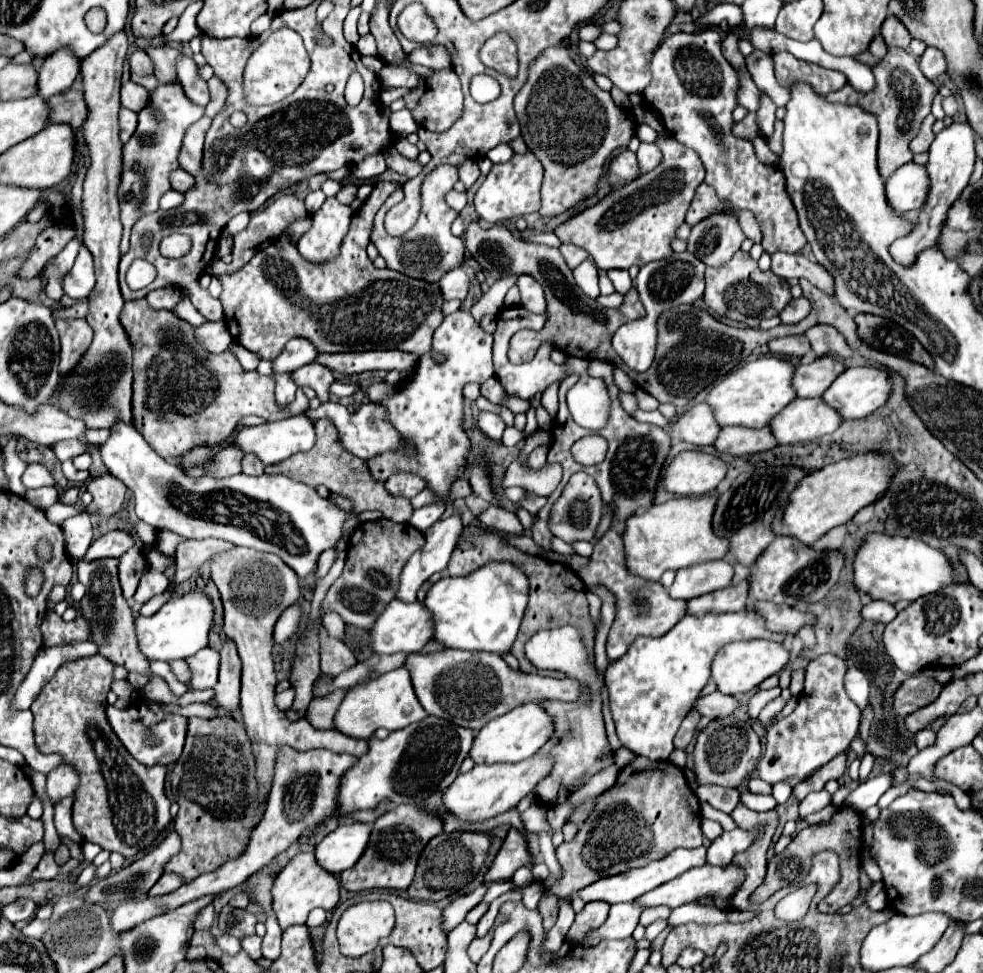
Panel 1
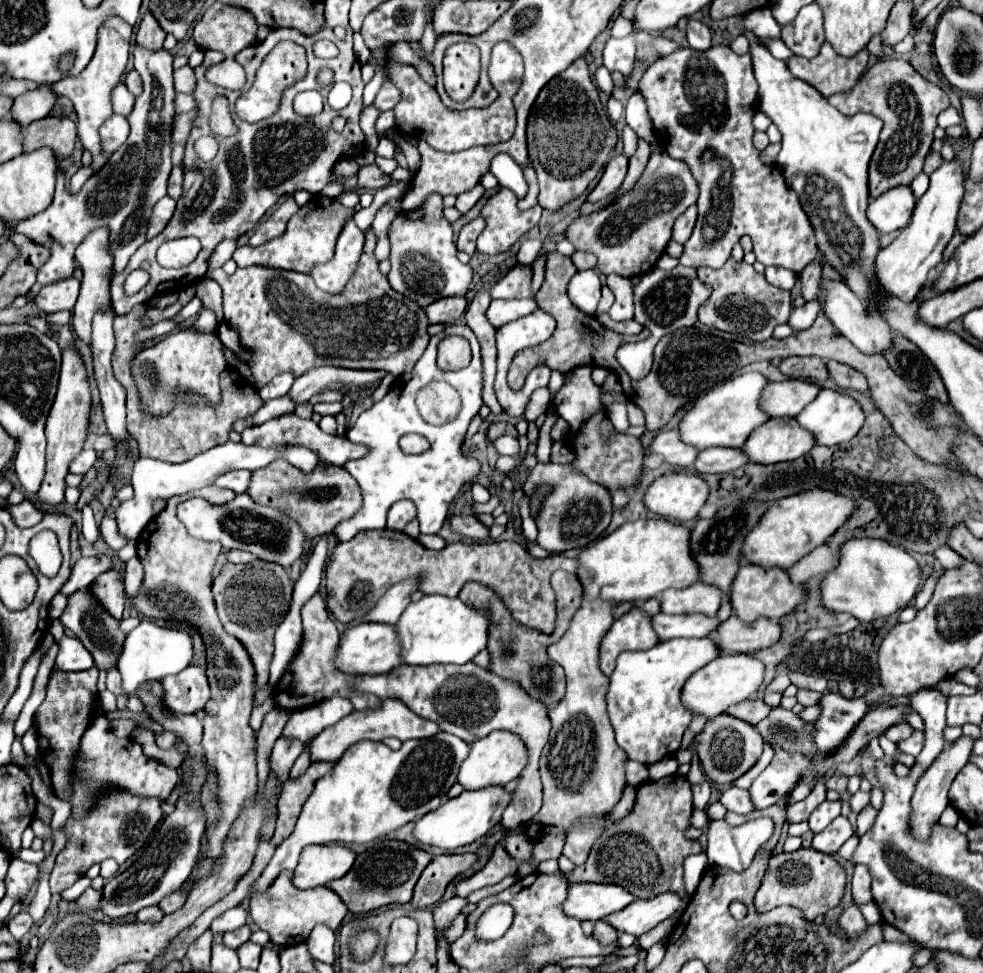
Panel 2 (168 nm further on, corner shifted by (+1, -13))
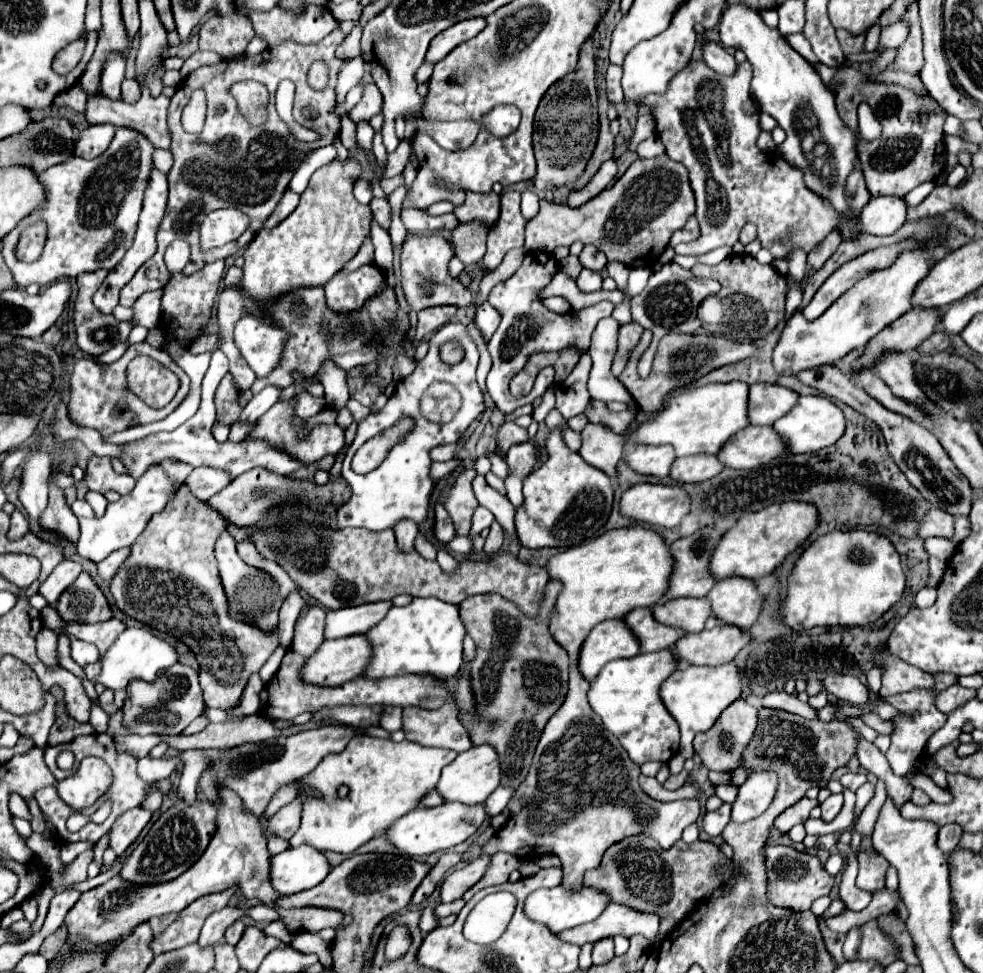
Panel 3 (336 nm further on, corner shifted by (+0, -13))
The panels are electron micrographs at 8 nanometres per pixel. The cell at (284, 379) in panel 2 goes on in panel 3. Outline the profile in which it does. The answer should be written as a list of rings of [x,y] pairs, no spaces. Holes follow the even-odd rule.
[[[267,386],[265,390],[261,390],[257,396],[253,396],[253,400],[243,408],[241,416],[239,416],[239,424],[253,424],[257,422],[257,418],[261,418],[279,398],[281,390],[275,386]]]

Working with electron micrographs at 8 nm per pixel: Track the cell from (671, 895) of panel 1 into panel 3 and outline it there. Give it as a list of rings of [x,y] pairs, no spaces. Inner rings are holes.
[[[609,904],[593,922],[587,922],[583,926],[575,926],[571,930],[563,930],[557,936],[563,942],[571,942],[577,946],[583,946],[587,942],[595,944],[609,936],[635,936],[643,934],[651,942],[659,934],[659,916],[649,912],[637,912],[633,908],[621,906],[621,904]]]

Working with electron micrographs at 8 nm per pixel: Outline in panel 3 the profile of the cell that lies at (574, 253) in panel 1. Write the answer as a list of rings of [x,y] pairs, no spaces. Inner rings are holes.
[[[585,246],[581,256],[579,256],[579,260],[581,260],[583,268],[589,268],[593,272],[601,272],[605,268],[605,264],[607,264],[607,258],[595,246]]]

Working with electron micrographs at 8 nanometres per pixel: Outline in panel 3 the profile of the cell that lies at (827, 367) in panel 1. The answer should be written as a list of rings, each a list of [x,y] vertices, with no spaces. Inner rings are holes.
[[[755,384],[749,388],[749,424],[773,426],[775,420],[785,416],[797,402],[799,394],[779,384]]]

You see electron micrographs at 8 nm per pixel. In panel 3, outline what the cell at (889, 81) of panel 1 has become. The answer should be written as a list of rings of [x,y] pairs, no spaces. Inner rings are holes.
[[[853,66],[839,68],[839,86],[835,90],[835,104],[841,120],[857,130],[857,106],[867,102],[881,122],[883,132],[879,140],[859,140],[857,158],[867,180],[867,188],[873,196],[899,196],[923,182],[937,180],[947,164],[947,150],[943,142],[945,110],[931,96],[917,96],[911,90],[897,84],[873,84],[867,82],[867,74]]]

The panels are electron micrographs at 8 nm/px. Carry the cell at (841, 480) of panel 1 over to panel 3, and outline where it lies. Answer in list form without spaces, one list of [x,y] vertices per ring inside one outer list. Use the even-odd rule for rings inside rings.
[[[783,502],[767,506],[759,512],[743,514],[719,540],[715,552],[709,560],[709,574],[715,580],[729,576],[741,576],[749,580],[763,578],[771,574],[797,546],[801,546],[807,536],[817,526],[817,510],[811,504]]]

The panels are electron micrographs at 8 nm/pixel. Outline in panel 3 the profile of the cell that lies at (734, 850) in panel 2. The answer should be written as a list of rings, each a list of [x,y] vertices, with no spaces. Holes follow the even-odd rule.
[[[723,802],[717,810],[705,814],[705,818],[703,818],[703,830],[707,834],[719,836],[723,832],[723,828],[727,826],[727,822],[729,822],[729,804]]]

